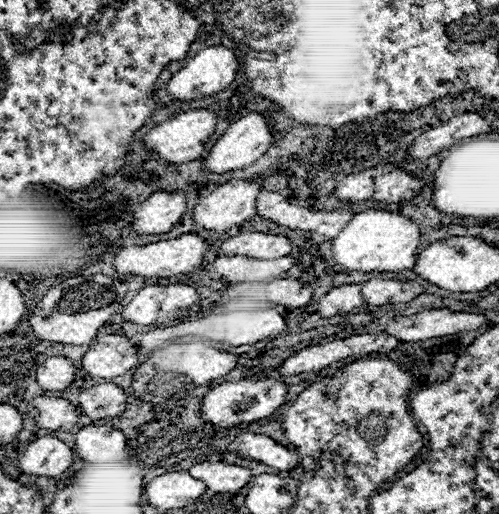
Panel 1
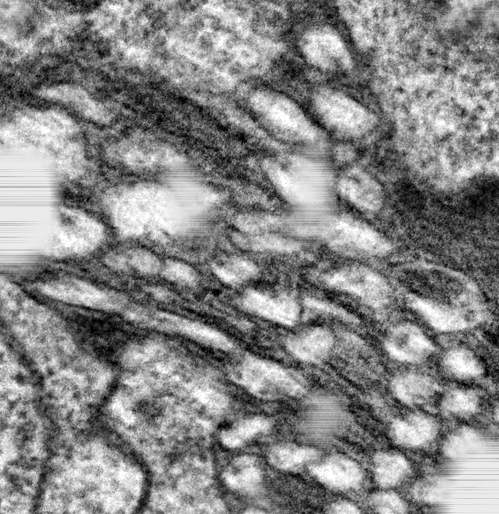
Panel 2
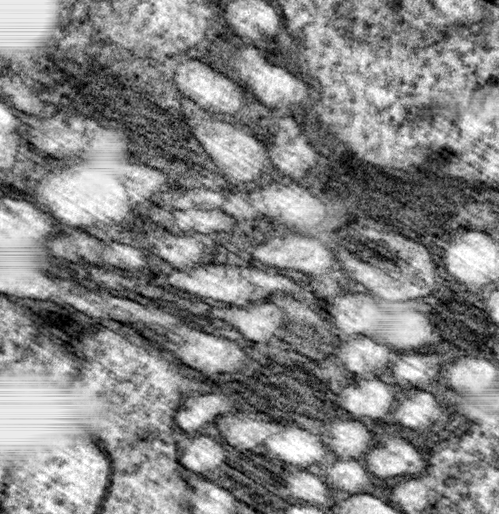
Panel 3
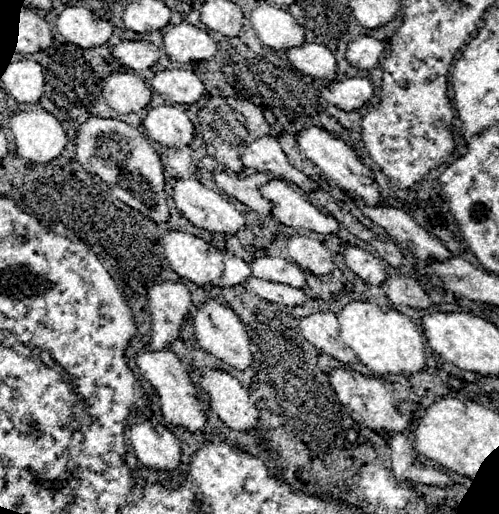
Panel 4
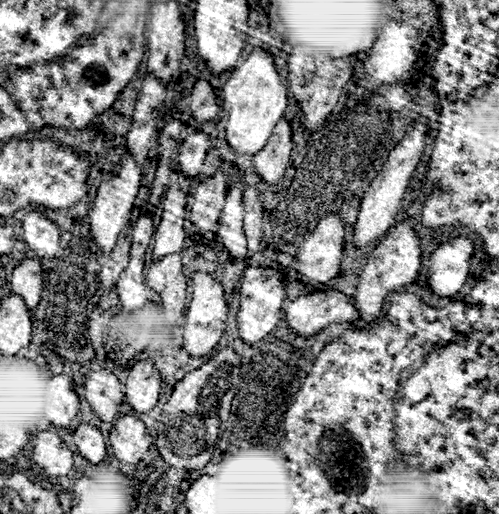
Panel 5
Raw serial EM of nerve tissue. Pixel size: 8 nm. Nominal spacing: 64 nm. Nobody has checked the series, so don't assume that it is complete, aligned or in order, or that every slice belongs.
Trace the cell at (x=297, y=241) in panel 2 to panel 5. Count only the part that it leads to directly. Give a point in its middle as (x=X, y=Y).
(x=231, y=226)

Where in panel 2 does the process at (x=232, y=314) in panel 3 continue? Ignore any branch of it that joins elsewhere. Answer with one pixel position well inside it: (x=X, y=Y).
(x=317, y=346)

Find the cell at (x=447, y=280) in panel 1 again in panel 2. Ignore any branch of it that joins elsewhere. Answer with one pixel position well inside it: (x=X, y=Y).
(x=60, y=234)

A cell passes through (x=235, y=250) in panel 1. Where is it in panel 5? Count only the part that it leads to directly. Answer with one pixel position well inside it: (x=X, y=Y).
(x=252, y=212)

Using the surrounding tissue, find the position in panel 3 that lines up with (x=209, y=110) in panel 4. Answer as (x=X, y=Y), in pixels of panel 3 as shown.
(x=320, y=342)

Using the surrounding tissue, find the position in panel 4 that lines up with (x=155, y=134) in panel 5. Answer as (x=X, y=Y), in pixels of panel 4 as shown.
(x=400, y=243)

